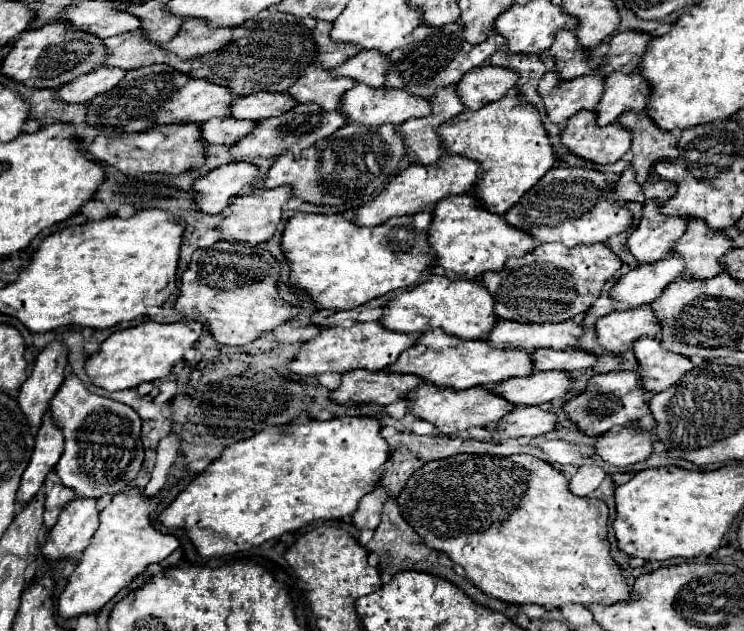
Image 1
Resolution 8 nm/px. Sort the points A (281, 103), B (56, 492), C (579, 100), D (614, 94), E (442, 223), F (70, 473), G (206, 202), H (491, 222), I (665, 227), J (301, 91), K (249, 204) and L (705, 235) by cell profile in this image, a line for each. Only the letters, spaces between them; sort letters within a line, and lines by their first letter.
A
B
C
D
E H
F
G
I
J
K
L

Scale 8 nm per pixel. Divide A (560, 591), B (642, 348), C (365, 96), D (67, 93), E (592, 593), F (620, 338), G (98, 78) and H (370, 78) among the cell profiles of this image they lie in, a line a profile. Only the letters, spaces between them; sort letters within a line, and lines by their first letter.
A E
B
C
D G
F
H

